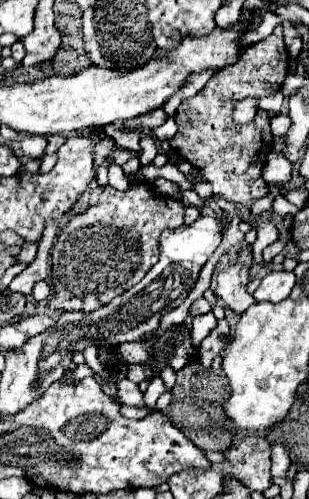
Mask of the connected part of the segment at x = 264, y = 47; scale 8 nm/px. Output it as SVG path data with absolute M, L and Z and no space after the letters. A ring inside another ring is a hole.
M276 26L268 38L248 46L244 50L244 56L240 56L240 60L232 64L232 68L216 72L196 96L180 104L174 116L178 132L170 140L170 146L208 178L214 194L244 206L268 194L268 184L262 180L260 172L264 158L272 148L270 116L258 110L252 122L238 126L232 118L232 112L242 98L264 98L280 90L286 74L288 54L284 48L282 26Z

